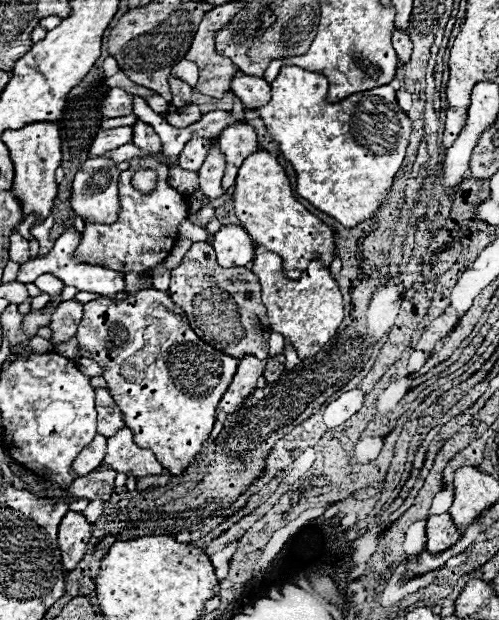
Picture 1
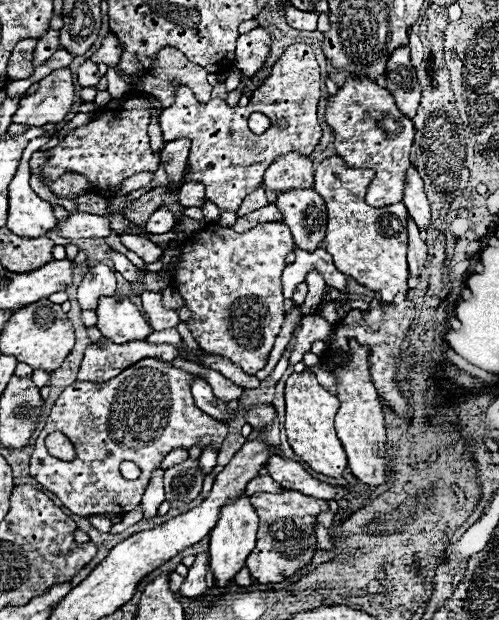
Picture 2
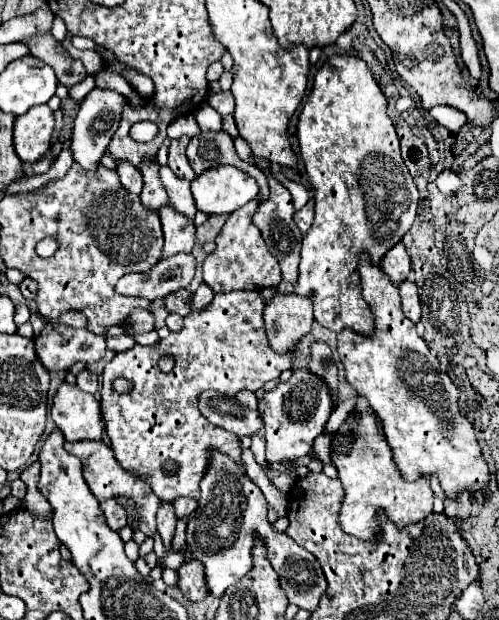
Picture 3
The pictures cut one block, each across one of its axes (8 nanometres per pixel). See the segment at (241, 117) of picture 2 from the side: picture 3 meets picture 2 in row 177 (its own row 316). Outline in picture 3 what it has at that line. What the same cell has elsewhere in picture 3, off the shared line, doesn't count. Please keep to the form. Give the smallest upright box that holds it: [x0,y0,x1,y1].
[100,290,296,502]

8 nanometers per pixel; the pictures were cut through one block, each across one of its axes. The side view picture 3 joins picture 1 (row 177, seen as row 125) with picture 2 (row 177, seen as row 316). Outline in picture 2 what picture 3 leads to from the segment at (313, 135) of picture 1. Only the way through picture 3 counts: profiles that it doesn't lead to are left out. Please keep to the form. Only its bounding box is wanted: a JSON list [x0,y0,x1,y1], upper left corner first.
[314,156,408,304]

